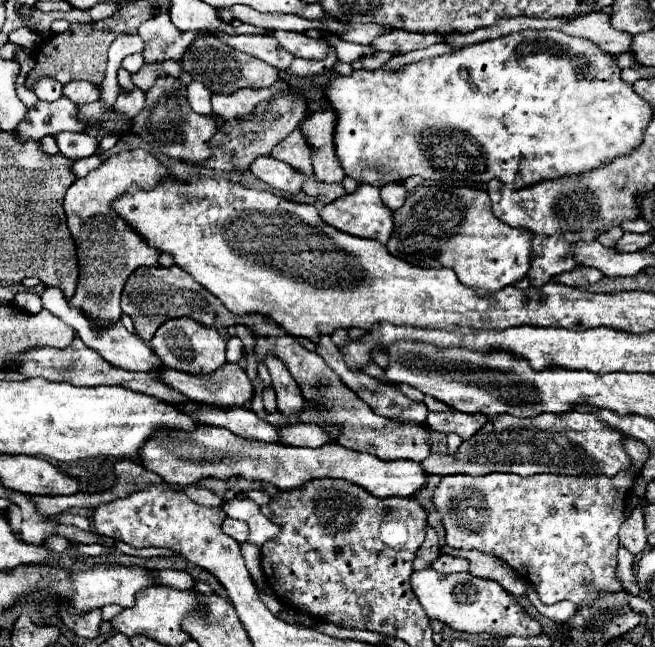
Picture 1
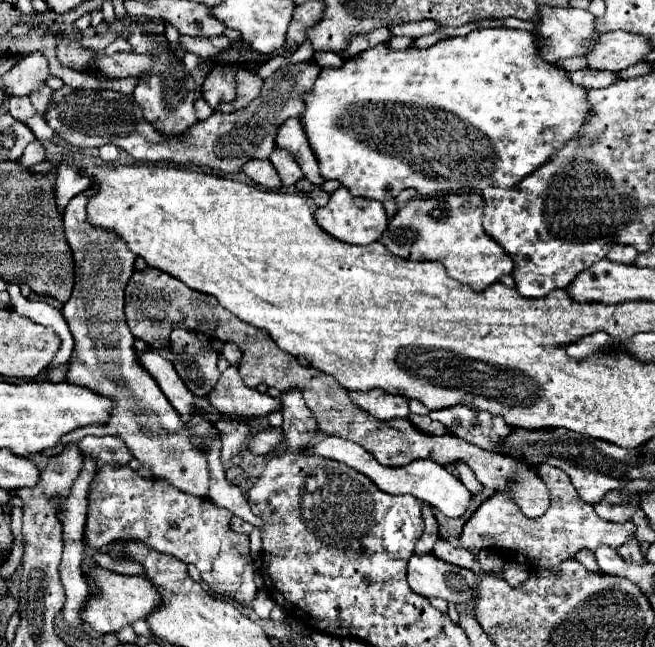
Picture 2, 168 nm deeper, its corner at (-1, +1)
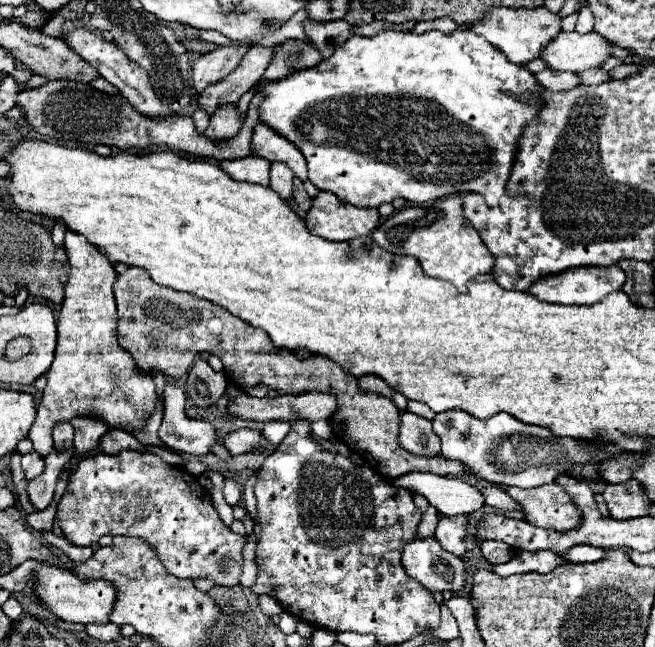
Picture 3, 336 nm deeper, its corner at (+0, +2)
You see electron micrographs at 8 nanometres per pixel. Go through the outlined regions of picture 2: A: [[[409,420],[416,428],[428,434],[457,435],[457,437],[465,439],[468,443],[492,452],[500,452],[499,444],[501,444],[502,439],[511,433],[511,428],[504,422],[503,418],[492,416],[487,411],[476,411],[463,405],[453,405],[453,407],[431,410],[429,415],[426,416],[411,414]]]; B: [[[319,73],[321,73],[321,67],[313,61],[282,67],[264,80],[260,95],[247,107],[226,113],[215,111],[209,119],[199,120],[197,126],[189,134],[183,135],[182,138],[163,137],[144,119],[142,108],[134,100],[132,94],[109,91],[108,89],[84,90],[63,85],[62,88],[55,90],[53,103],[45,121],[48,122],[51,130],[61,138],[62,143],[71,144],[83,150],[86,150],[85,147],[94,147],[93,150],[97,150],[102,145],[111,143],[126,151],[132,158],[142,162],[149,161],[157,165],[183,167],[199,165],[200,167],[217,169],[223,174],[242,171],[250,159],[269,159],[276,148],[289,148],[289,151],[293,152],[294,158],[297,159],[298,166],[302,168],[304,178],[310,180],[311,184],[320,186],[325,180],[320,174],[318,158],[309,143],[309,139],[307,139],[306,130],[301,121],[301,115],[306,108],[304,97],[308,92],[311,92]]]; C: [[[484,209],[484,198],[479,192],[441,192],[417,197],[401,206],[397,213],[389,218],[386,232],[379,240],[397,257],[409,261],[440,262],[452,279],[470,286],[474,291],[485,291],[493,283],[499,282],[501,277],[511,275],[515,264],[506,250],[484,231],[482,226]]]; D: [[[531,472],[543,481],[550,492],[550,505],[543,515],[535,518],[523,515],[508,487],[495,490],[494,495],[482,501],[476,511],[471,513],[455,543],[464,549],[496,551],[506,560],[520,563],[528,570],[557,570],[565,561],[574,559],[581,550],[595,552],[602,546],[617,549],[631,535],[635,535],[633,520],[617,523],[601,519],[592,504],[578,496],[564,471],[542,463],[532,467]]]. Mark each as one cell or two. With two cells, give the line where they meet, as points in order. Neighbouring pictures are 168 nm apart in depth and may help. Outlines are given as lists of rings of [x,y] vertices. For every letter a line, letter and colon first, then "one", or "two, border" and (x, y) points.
A: two, border (427, 416), (441, 422), (450, 433)
B: two, border (300, 118), (288, 118), (277, 129), (277, 147)
C: one
D: one

